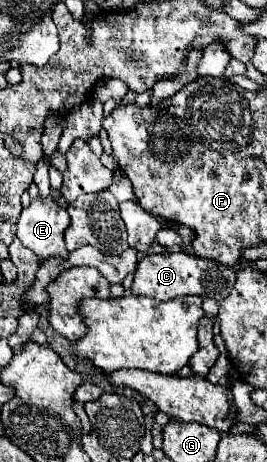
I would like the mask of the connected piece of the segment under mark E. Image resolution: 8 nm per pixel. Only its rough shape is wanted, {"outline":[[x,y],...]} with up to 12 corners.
{"outline":[[35,197],[19,215],[17,237],[39,261],[67,257],[67,209]]}

